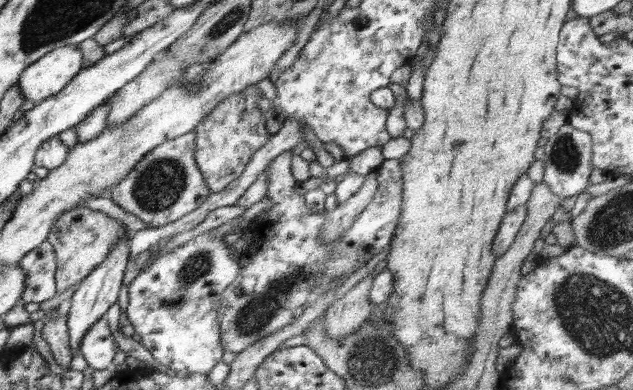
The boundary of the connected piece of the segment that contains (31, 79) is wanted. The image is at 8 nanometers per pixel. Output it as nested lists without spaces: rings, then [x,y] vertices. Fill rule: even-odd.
[[[65,45],[26,67],[16,84],[28,106],[35,105],[64,89],[82,68],[82,52],[75,45]]]

